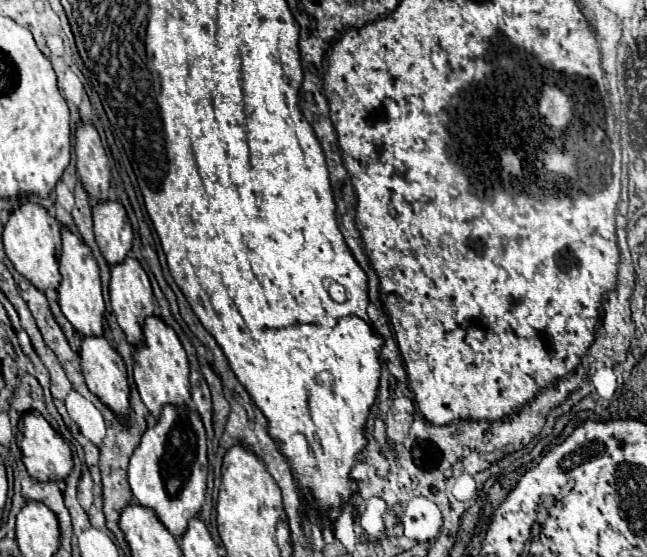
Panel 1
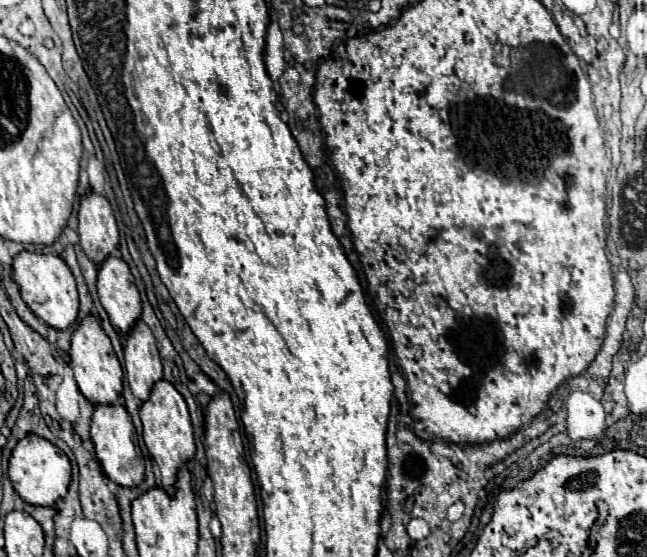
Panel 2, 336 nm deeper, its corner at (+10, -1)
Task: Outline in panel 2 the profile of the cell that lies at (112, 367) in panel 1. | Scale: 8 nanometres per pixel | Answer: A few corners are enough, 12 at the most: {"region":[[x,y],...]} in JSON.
{"region":[[96,405],[90,439],[118,485],[144,479],[144,457],[124,405]]}

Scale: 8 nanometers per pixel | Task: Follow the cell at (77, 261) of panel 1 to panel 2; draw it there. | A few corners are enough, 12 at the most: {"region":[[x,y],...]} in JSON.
{"region":[[98,317],[74,329],[70,359],[94,405],[118,401],[122,367]]}

